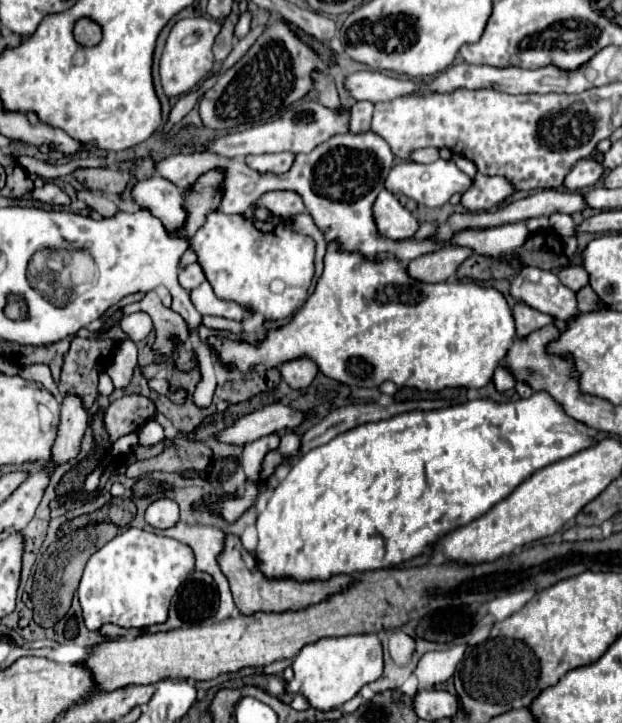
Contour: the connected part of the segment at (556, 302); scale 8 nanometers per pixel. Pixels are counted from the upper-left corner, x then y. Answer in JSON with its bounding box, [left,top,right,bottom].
[511,267,581,321]

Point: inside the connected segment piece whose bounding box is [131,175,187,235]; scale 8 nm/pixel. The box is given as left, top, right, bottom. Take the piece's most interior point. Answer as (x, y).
(161, 197)

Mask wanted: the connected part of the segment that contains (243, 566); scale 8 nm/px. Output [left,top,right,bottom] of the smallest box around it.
[219,535,341,615]

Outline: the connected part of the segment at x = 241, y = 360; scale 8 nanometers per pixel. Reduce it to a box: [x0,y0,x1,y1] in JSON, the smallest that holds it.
[209,241,517,391]

